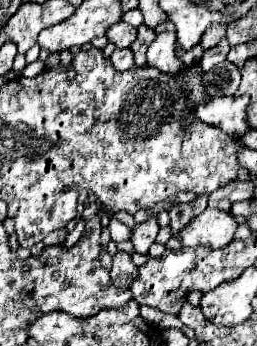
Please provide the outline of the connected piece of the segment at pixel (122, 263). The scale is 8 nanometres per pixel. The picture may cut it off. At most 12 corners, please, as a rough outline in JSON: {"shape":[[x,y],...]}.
{"shape":[[118,252],[110,278],[118,288],[130,288],[138,268],[128,252]]}

